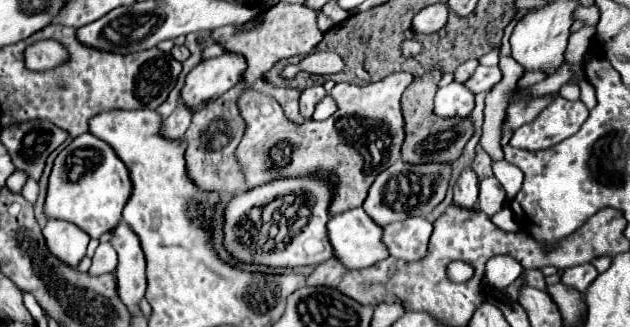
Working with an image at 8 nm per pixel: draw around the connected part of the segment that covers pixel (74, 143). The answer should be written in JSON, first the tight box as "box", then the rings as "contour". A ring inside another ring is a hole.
{"box":[43,132,131,238],"contour":[[[85,132],[71,140],[55,158],[53,172],[49,176],[49,190],[45,198],[43,212],[53,220],[67,220],[91,238],[99,238],[105,232],[111,232],[119,220],[121,210],[131,196],[131,178],[125,164],[113,152],[113,148]]]}

